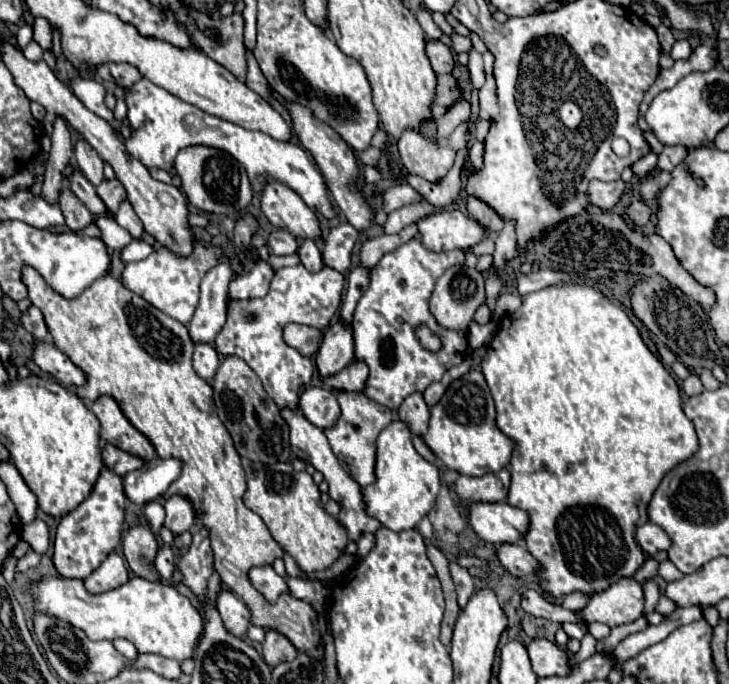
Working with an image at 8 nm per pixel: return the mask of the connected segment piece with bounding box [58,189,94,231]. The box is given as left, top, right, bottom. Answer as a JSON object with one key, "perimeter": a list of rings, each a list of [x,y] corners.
{"perimeter":[[[64,189],[60,193],[60,201],[58,201],[60,209],[62,209],[62,215],[66,219],[66,227],[72,229],[72,231],[78,231],[78,229],[84,229],[92,223],[92,213],[86,209],[86,205],[70,191],[70,189]]]}

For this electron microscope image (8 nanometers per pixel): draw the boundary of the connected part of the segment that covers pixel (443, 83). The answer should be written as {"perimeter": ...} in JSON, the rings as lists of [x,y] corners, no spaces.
{"perimeter":[[[438,75],[436,77],[436,91],[434,91],[434,105],[448,107],[458,101],[458,91],[454,91],[454,77],[452,75]]]}

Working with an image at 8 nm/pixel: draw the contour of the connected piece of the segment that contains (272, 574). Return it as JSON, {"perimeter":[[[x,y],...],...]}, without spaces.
{"perimeter":[[[256,567],[256,569],[250,569],[250,575],[248,577],[254,583],[254,587],[258,591],[262,591],[262,595],[270,603],[274,603],[278,599],[278,595],[288,589],[286,587],[286,581],[280,575],[276,575],[276,571],[272,567]]]}

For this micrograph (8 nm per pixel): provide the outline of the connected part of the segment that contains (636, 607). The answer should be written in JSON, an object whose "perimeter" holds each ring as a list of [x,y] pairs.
{"perimeter":[[[634,577],[620,579],[610,587],[610,591],[602,591],[602,595],[594,595],[586,607],[576,611],[580,619],[586,623],[606,623],[608,627],[632,623],[642,615],[644,609],[644,591],[642,583]]]}

